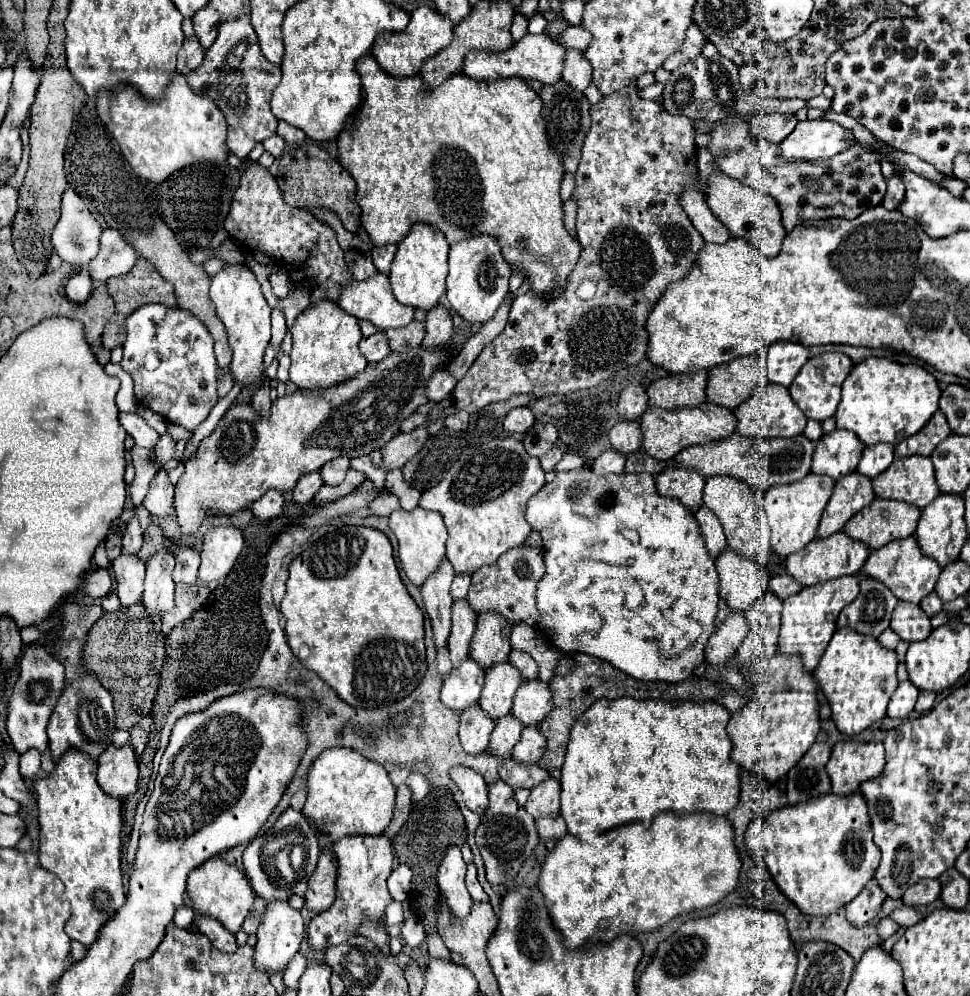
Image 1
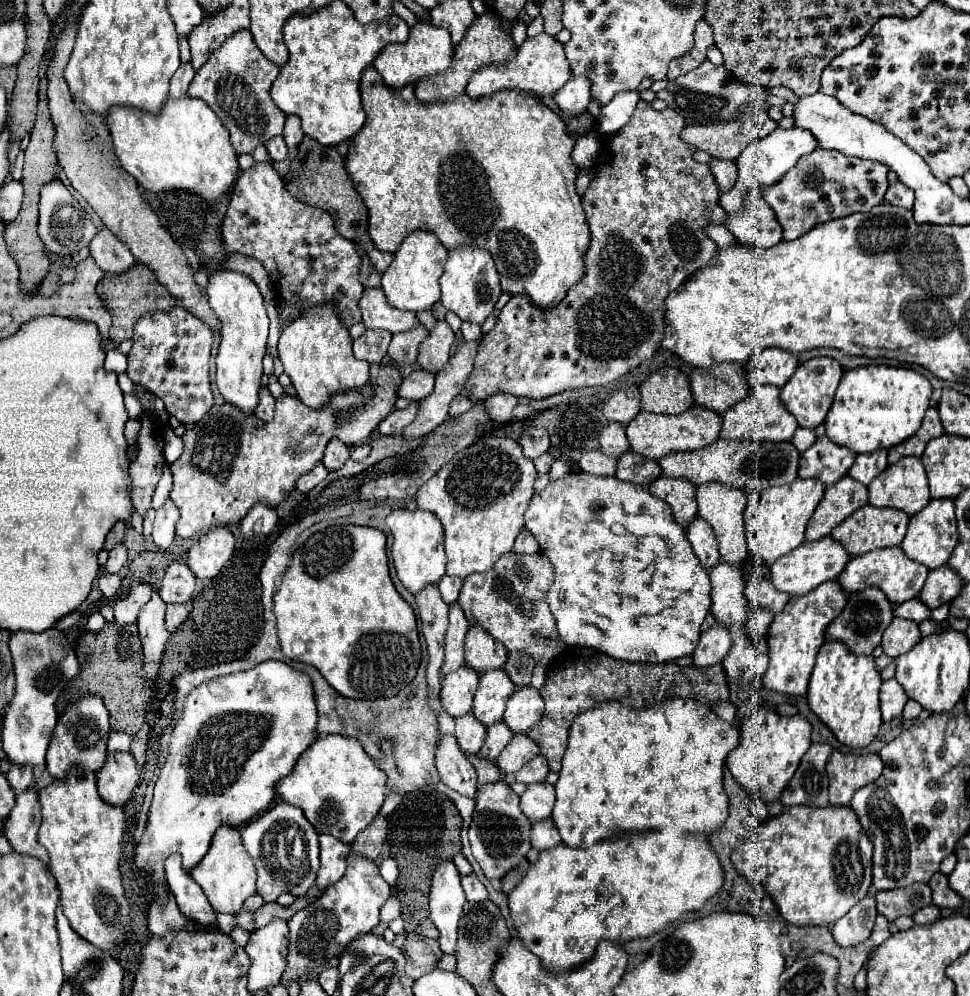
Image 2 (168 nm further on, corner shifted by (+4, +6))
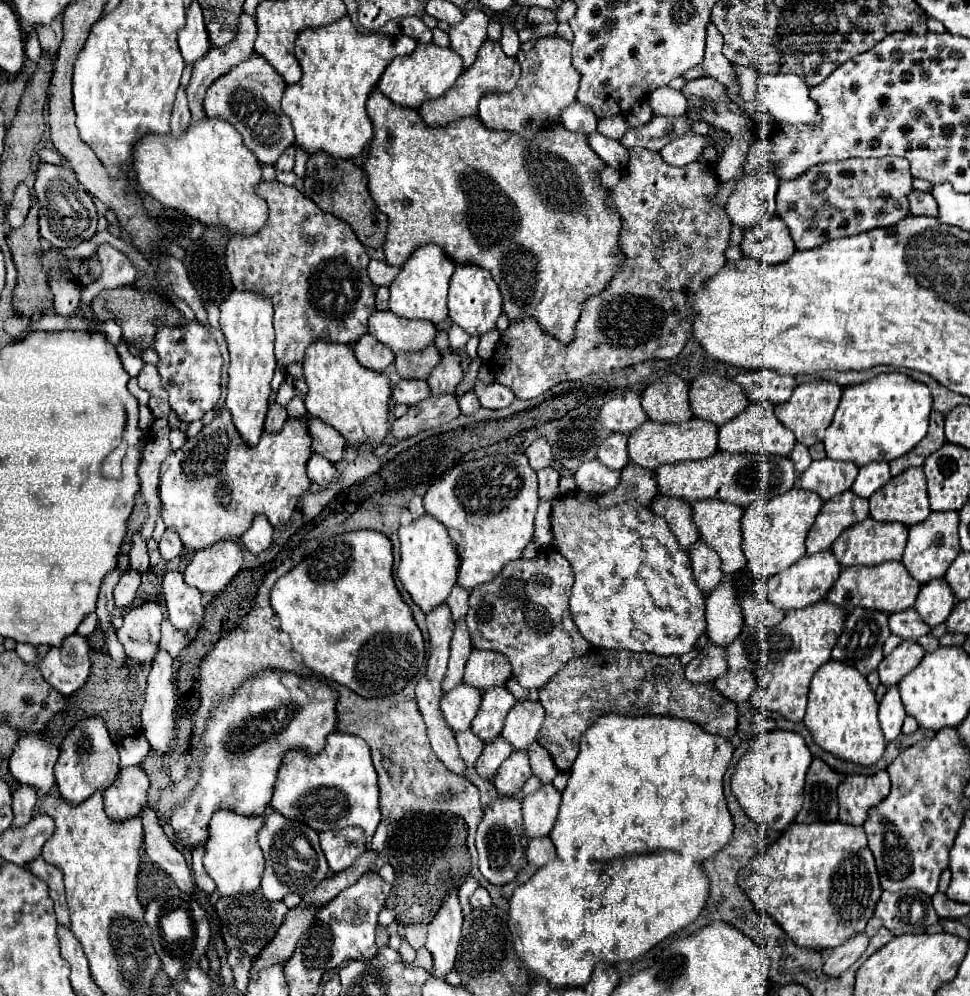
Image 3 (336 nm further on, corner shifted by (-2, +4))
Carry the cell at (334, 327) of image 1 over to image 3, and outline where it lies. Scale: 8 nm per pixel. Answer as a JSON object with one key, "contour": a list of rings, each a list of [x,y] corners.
{"contour":[[[320,342],[308,346],[302,362],[308,384],[306,410],[310,416],[320,418],[334,430],[338,430],[346,446],[378,446],[388,434],[388,404],[390,404],[390,380],[386,374],[368,372],[356,364],[354,352],[348,344]]]}

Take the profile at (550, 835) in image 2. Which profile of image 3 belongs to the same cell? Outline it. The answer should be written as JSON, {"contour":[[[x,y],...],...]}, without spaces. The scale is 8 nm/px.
{"contour":[[[544,836],[540,840],[530,840],[528,848],[526,848],[526,858],[530,864],[540,868],[540,866],[556,860],[556,848],[548,836]]]}

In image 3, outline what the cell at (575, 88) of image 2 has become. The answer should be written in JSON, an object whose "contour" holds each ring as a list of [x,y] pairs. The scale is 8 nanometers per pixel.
{"contour":[[[572,102],[562,116],[562,126],[570,132],[580,132],[580,134],[594,134],[598,128],[598,118],[590,108],[584,108],[580,102]]]}

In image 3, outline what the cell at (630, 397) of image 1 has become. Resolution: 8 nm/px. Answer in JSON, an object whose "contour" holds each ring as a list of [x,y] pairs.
{"contour":[[[630,390],[610,398],[598,410],[598,422],[602,424],[602,428],[606,428],[610,432],[630,434],[646,420],[648,420],[648,416],[640,406],[640,396]]]}

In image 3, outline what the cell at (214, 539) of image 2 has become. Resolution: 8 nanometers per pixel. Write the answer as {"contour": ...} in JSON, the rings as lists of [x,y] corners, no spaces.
{"contour":[[[224,540],[220,544],[214,544],[208,550],[196,552],[194,558],[188,562],[188,566],[184,568],[182,576],[184,576],[184,582],[188,586],[198,588],[202,594],[218,594],[238,574],[240,568],[242,568],[242,548],[240,548],[240,544],[236,544],[232,540]]]}

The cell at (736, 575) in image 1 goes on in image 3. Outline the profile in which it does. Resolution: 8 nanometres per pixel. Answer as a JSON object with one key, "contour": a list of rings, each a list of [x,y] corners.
{"contour":[[[724,580],[706,596],[706,634],[712,644],[726,648],[742,630],[742,610],[736,600],[734,586]]]}

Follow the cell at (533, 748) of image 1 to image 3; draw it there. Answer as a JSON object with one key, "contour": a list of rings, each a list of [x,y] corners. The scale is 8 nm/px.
{"contour":[[[512,752],[494,776],[494,786],[500,796],[520,796],[524,782],[530,778],[530,762],[526,752]]]}

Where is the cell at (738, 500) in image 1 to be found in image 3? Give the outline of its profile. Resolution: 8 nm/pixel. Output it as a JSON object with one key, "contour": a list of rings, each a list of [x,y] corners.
{"contour":[[[700,500],[692,504],[694,524],[702,542],[718,552],[722,560],[722,572],[732,574],[744,568],[746,558],[742,552],[742,508],[722,500]]]}

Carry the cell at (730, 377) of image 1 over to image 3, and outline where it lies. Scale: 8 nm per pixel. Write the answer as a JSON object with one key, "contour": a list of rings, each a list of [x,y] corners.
{"contour":[[[702,374],[690,386],[690,410],[694,418],[722,426],[748,406],[744,390],[718,374]]]}

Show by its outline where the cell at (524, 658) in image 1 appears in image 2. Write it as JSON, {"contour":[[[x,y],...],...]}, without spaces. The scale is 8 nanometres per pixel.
{"contour":[[[510,652],[508,660],[504,664],[504,670],[508,672],[510,680],[516,686],[528,686],[534,666],[536,666],[536,662],[528,652]]]}

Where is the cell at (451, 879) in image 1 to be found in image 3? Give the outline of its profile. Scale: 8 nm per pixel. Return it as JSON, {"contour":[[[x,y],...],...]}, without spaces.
{"contour":[[[452,892],[434,920],[428,924],[428,940],[426,950],[434,958],[432,976],[444,978],[452,968],[458,954],[460,944],[460,928],[462,928],[462,910],[458,902],[458,892]]]}

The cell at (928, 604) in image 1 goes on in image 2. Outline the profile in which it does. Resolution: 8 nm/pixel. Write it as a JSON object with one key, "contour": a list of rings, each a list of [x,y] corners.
{"contour":[[[912,598],[912,600],[906,600],[906,602],[898,604],[894,614],[900,616],[900,618],[922,622],[922,620],[926,620],[930,616],[930,608],[920,598]]]}

